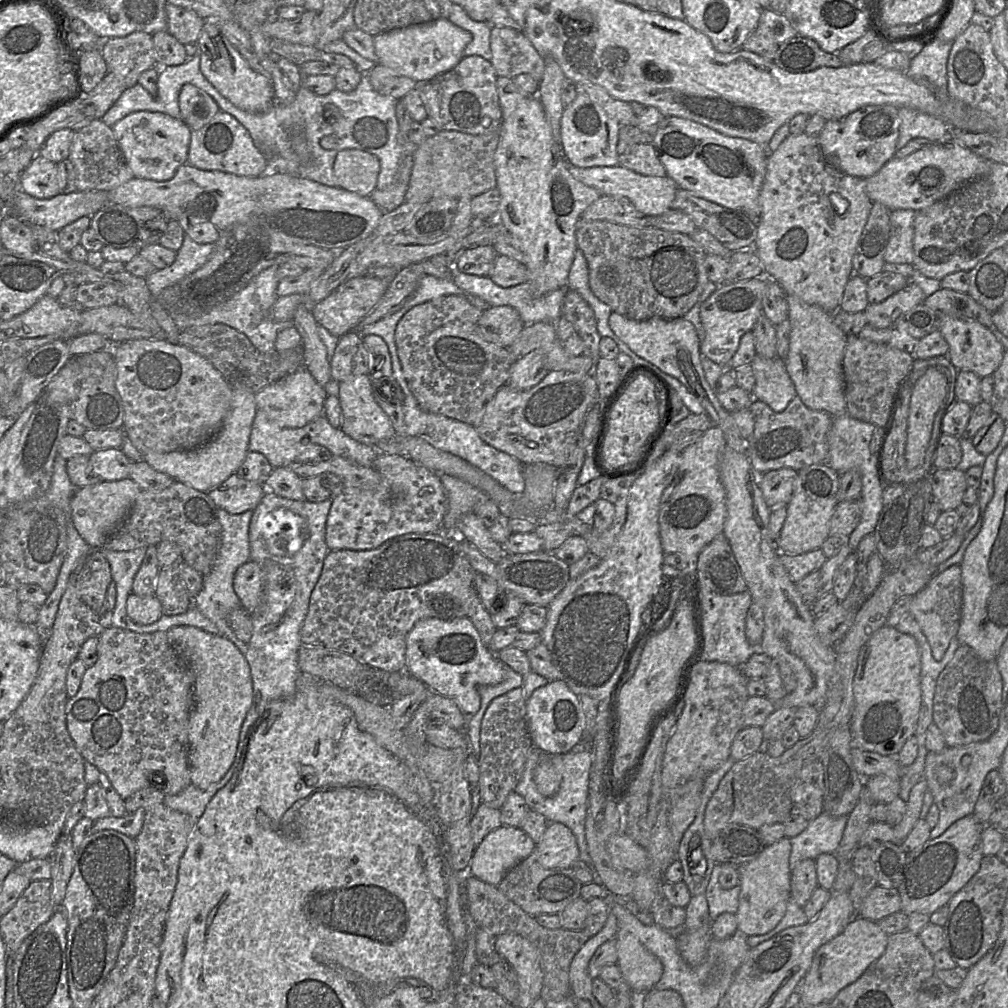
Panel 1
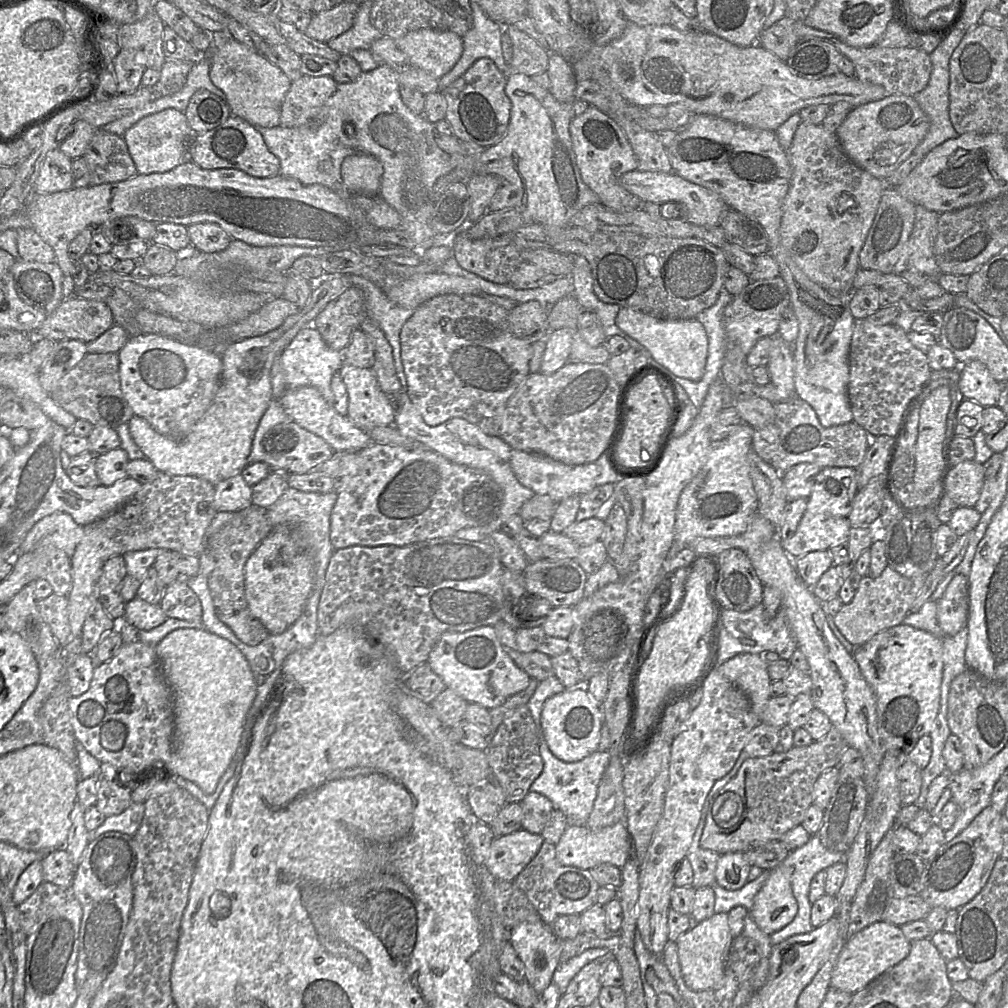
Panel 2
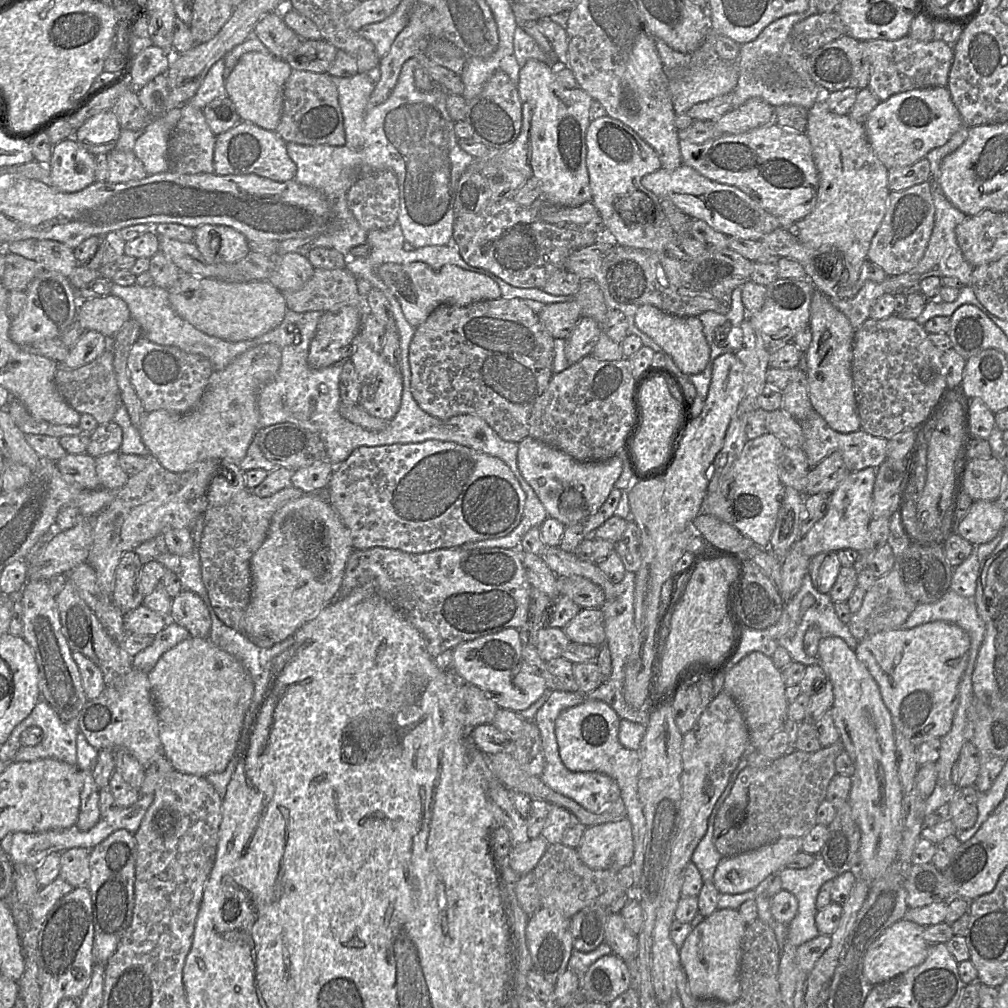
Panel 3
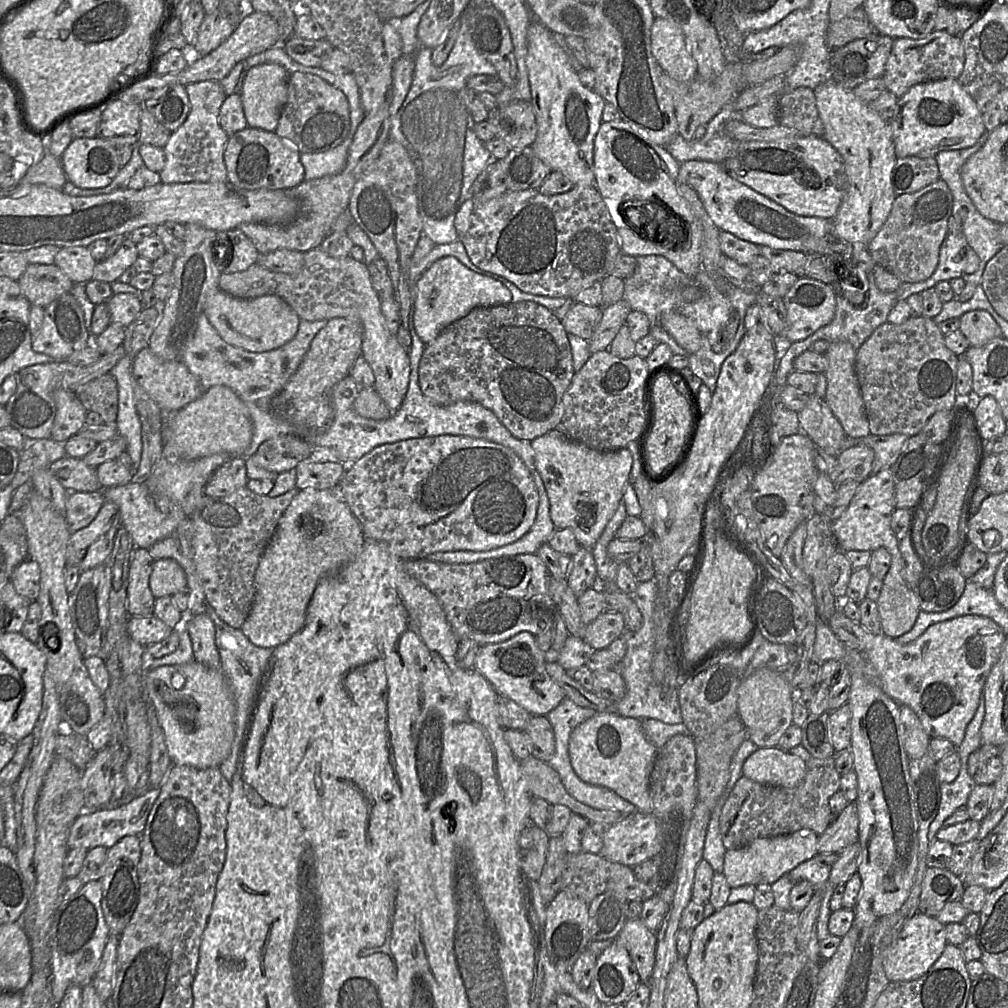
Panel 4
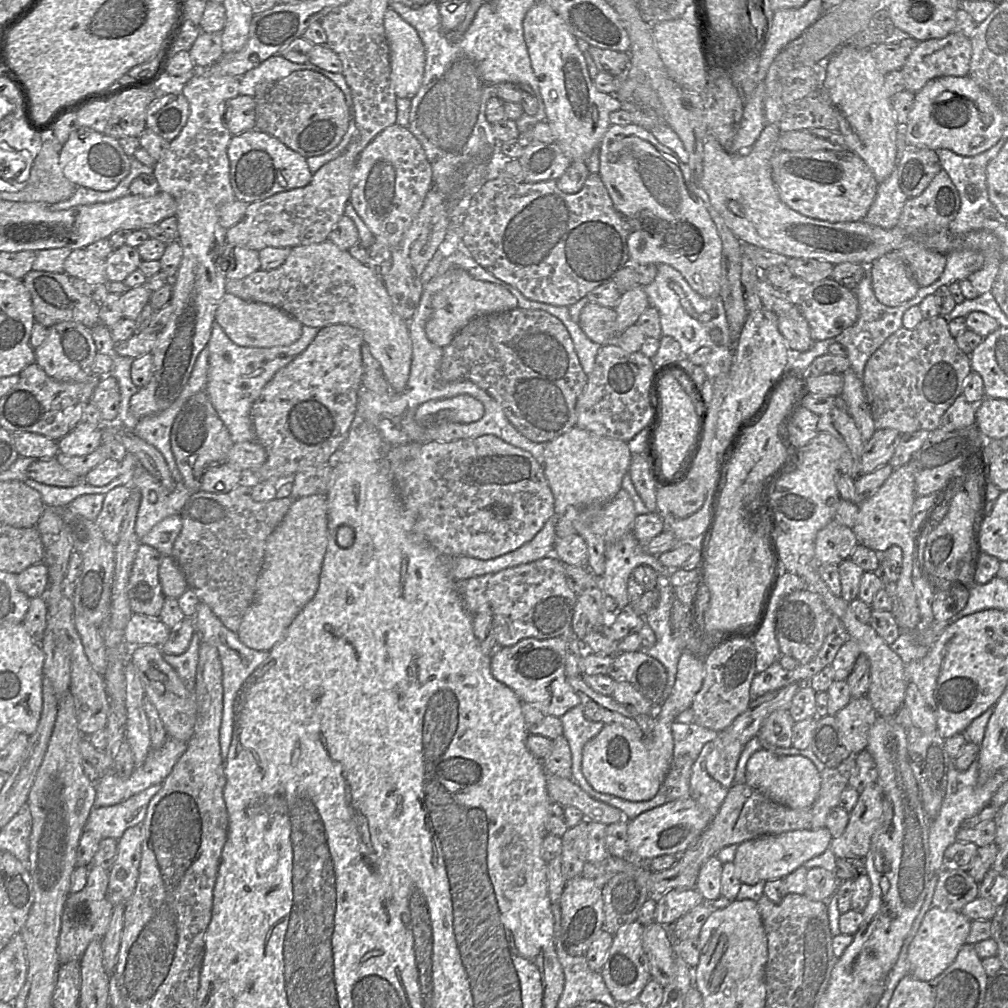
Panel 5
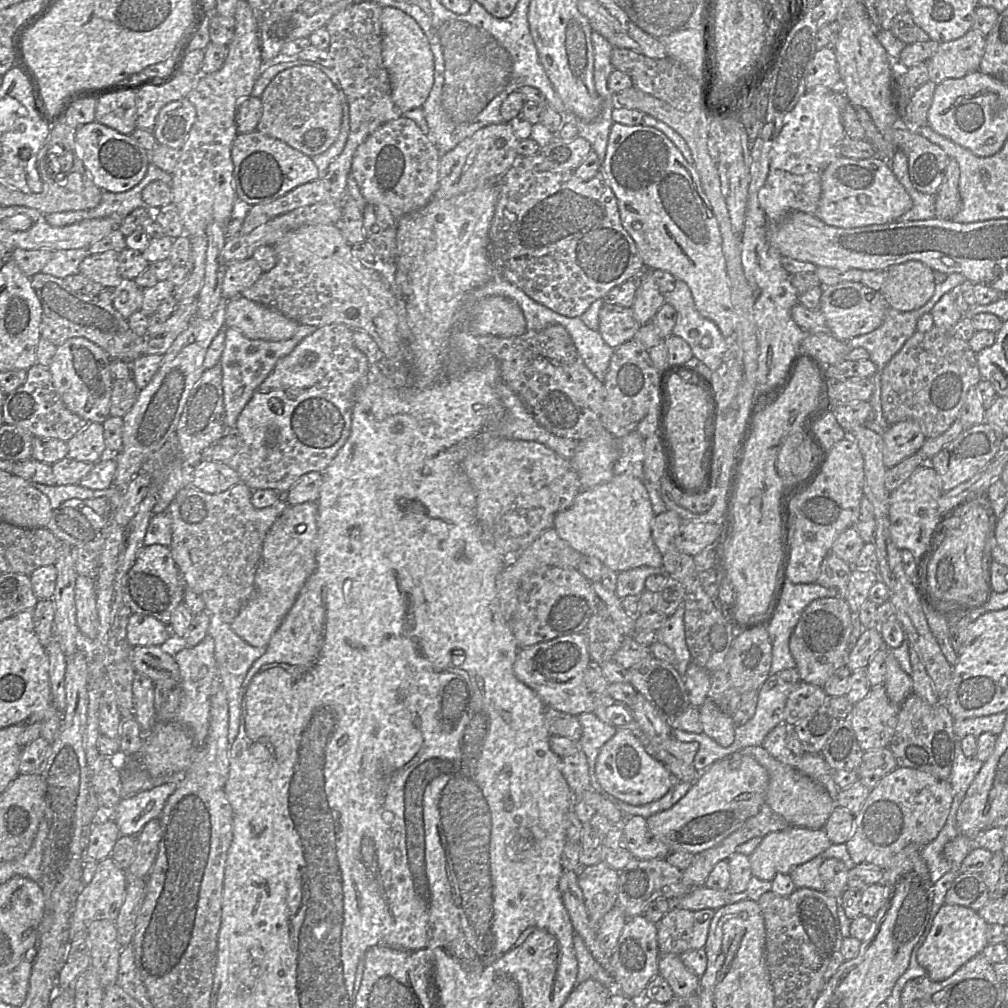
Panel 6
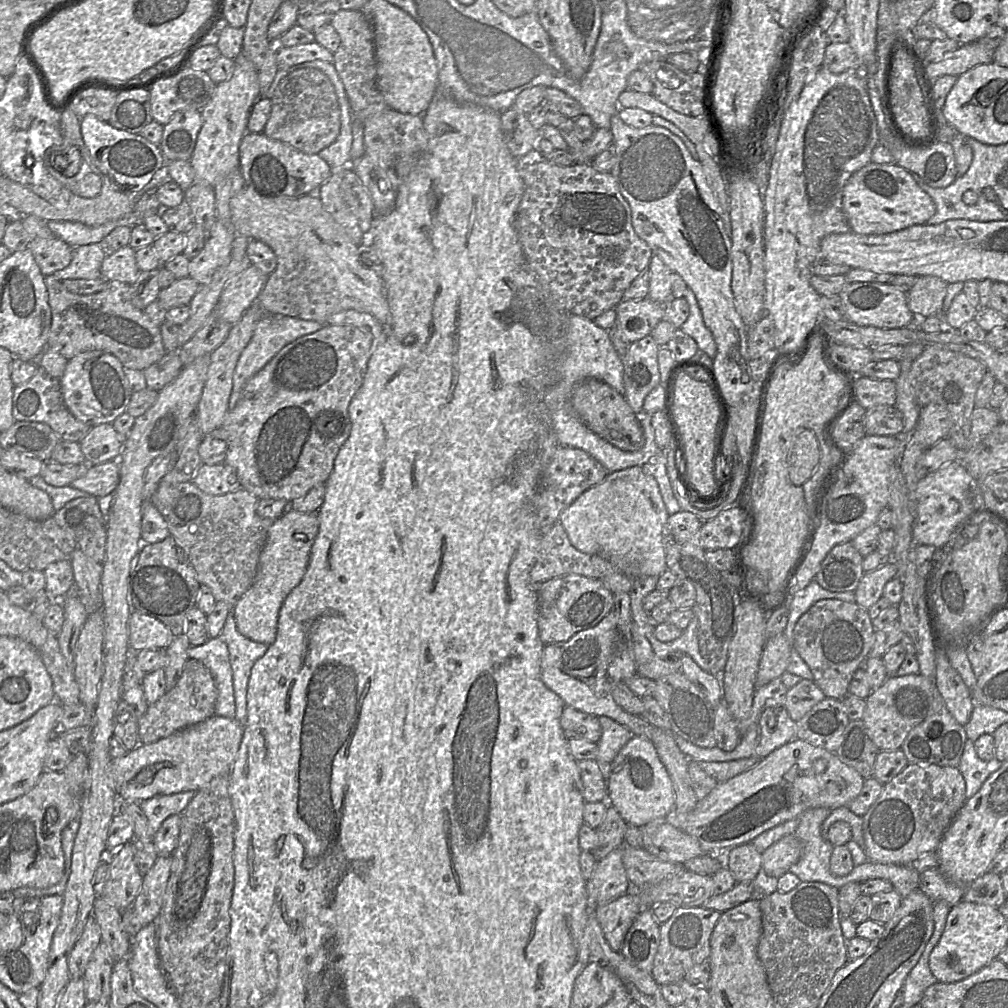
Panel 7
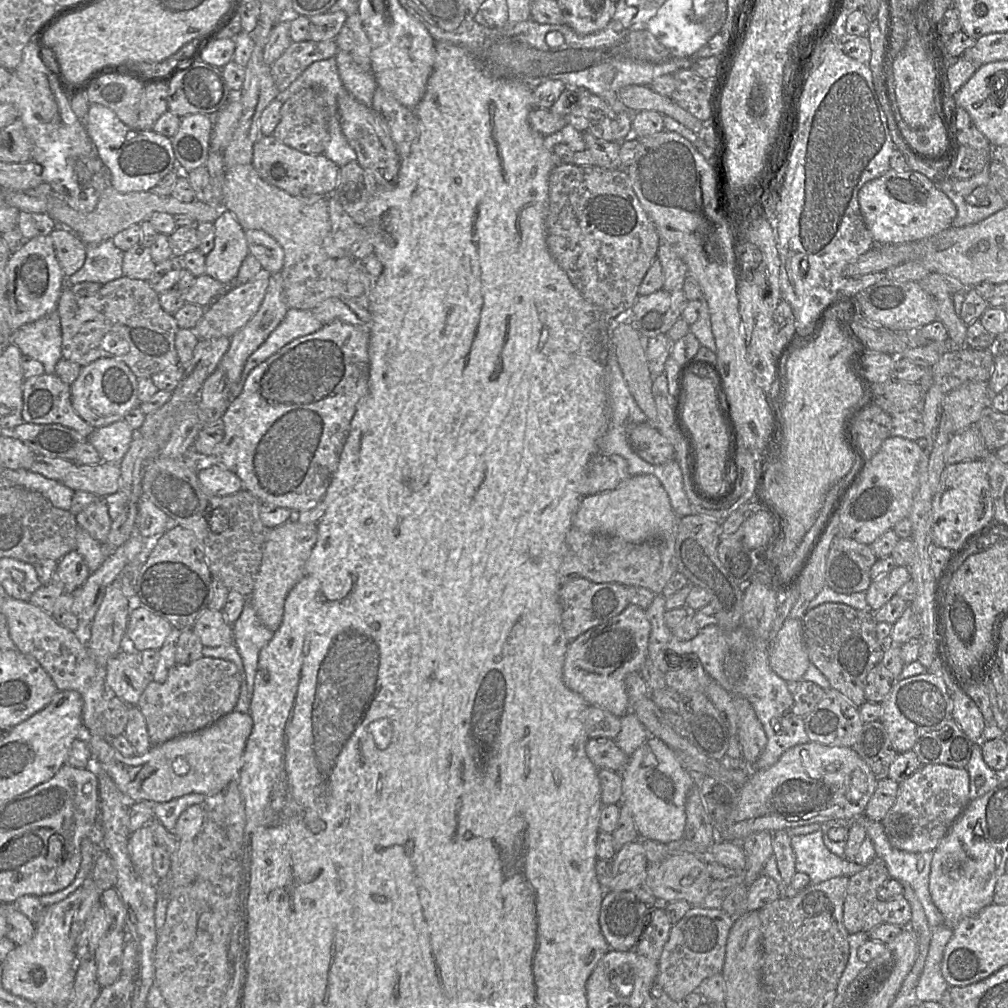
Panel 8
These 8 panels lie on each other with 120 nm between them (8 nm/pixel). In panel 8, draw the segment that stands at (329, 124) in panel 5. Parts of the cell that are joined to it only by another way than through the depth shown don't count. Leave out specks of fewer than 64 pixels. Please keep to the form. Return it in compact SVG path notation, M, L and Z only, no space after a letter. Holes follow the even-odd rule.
M304 88L283 102L280 121L272 136L287 146L307 154L322 154L328 143L326 106L318 89Z

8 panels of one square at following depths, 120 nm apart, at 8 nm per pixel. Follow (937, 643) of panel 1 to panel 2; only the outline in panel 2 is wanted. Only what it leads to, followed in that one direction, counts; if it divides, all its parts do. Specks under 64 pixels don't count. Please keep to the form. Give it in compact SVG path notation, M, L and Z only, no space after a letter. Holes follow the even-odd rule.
M963 574L955 575L937 600L937 620L944 636L954 636L966 628L969 615L969 582Z

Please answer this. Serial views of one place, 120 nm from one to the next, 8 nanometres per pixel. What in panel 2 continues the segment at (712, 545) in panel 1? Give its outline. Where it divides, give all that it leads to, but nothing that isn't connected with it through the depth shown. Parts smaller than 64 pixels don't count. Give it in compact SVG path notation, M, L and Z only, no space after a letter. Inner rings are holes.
M729 548L707 557L713 567L711 590L722 607L743 612L761 603L764 585L742 550Z

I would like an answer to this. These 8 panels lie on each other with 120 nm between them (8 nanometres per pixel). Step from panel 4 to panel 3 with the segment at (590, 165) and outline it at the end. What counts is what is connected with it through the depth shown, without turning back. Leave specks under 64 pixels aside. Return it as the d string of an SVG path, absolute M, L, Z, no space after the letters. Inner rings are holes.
M530 59L521 67L517 90L522 104L522 127L516 141L503 150L491 150L483 157L476 157L465 173L480 173L487 165L504 166L522 173L528 180L535 179L542 198L553 205L578 207L591 202L591 188L586 166L586 131L591 122L589 110L593 98L581 88L566 89L556 79L549 63Z

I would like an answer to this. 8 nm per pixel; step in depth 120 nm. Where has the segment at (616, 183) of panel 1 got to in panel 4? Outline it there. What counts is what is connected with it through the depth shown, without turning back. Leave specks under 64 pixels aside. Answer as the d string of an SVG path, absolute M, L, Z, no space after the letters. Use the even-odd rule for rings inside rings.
M690 160L680 163L677 180L688 184L698 194L703 206L722 231L758 246L815 255L820 243L838 240L832 237L831 220L800 216L785 209L770 198L732 178L722 163Z

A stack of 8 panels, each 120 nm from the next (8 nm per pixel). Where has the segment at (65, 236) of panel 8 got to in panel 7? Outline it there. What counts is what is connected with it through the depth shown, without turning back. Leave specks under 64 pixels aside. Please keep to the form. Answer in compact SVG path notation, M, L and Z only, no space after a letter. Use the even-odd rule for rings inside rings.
M56 236L34 238L27 248L44 276L66 268L72 260L73 247Z

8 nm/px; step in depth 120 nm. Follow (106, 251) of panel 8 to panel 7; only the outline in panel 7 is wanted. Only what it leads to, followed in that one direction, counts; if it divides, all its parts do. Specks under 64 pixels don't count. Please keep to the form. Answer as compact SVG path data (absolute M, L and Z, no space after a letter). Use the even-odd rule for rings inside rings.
M99 243L73 247L72 260L70 264L53 276L60 280L67 279L103 279L101 265L106 254Z

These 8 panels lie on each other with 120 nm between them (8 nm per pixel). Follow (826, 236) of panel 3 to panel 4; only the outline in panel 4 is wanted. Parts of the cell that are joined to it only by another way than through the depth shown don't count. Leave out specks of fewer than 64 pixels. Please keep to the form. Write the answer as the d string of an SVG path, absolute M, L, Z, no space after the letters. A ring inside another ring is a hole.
M831 78L819 84L814 94L824 127L822 137L841 155L847 177L845 195L831 219L832 237L867 246L888 219L896 198L892 172L897 157L892 126L857 98L852 89Z

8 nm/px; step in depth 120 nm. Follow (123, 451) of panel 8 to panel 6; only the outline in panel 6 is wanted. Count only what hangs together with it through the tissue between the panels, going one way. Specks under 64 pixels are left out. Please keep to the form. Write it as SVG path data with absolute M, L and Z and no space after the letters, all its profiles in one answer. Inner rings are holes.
M89 422L67 442L68 457L82 462L96 463L108 454L103 424Z

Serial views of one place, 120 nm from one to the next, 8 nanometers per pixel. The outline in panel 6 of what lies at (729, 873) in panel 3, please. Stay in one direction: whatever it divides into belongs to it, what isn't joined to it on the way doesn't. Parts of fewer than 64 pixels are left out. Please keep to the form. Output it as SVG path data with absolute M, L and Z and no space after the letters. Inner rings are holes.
M802 827L768 833L758 847L749 855L752 875L760 880L772 881L778 874L789 874L795 867L822 854L831 846L823 829L811 830Z

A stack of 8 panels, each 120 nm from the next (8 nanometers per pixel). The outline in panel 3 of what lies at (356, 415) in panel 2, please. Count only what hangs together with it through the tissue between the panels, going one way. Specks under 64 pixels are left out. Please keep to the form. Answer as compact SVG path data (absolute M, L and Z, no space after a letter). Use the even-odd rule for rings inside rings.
M359 334L353 343L353 351L347 360L353 364L360 382L358 405L371 416L391 421L401 404L403 389L401 370L390 365L381 353L374 351L365 340L359 337Z

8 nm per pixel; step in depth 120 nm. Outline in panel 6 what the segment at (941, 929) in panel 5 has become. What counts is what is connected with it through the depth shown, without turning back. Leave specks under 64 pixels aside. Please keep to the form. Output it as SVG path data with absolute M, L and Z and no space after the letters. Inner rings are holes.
M943 905L932 919L931 928L917 949L917 962L932 981L944 981L988 945L988 923L970 908L960 905Z

